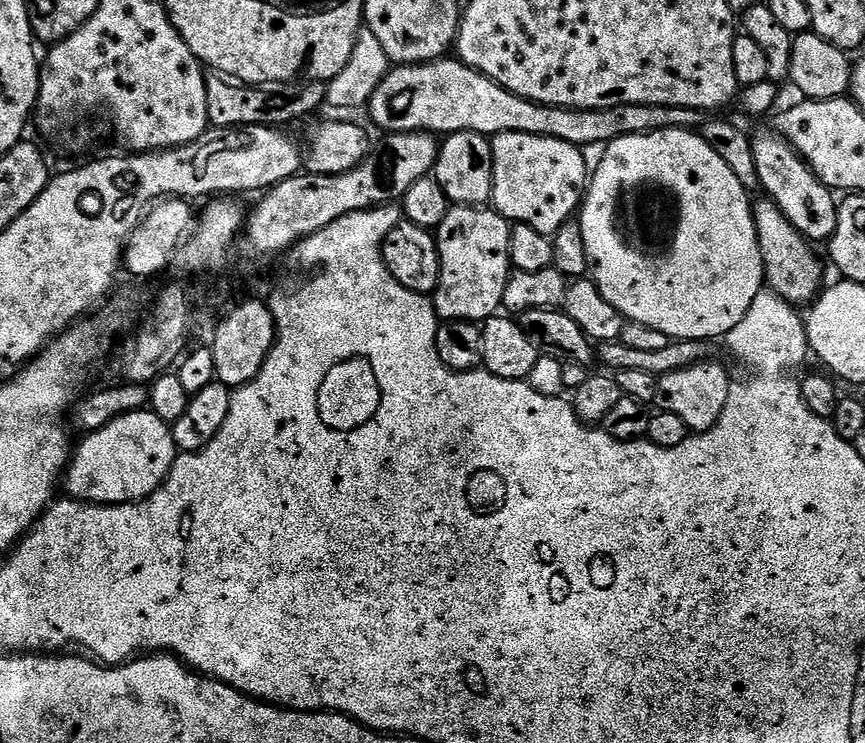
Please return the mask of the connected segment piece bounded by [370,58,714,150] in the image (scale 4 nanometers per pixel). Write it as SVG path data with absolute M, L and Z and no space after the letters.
M448 59L393 67L372 96L373 122L385 128L383 131L388 134L477 132L491 138L500 132L521 132L570 142L578 149L589 150L595 144L607 146L623 136L661 132L667 128L700 130L714 118L711 111L703 108L661 104L619 104L609 108L559 108L539 104L506 90L476 68L460 63L459 59Z

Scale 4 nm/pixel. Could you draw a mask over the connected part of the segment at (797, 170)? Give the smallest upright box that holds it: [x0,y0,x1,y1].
[752,131,838,242]

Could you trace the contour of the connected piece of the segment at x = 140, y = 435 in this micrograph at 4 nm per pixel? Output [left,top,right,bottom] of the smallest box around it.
[66,410,178,504]

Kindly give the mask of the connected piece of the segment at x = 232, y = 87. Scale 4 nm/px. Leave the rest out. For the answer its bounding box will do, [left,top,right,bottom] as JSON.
[206,71,328,128]

